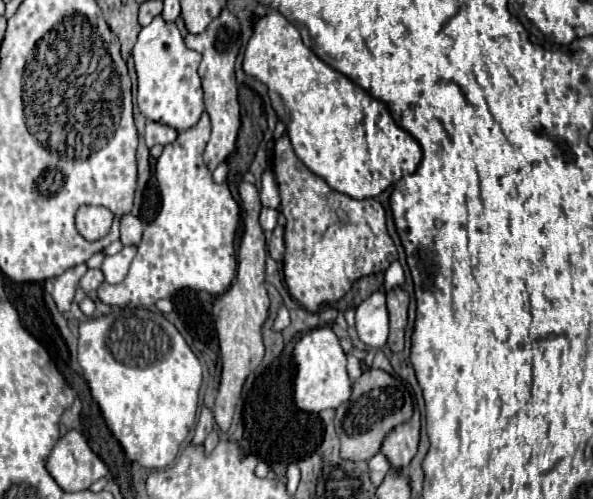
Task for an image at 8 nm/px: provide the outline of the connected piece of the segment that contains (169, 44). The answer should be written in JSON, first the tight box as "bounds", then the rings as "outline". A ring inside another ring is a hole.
{"bounds":[133,16,205,132],"outline":[[[157,16],[149,26],[139,32],[137,44],[133,48],[133,60],[137,70],[137,106],[141,114],[165,126],[175,128],[177,132],[189,130],[199,122],[205,106],[203,106],[203,90],[197,74],[201,54],[189,50],[175,22],[163,22]]]}

